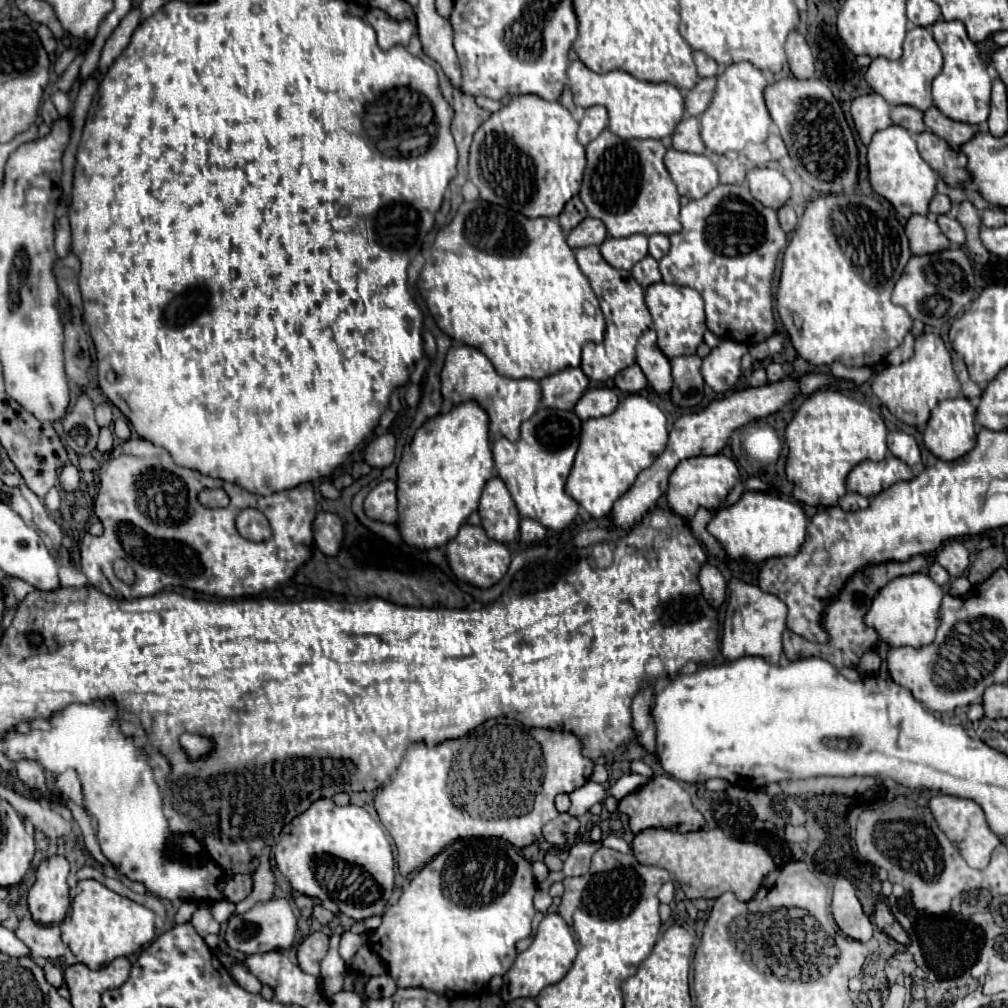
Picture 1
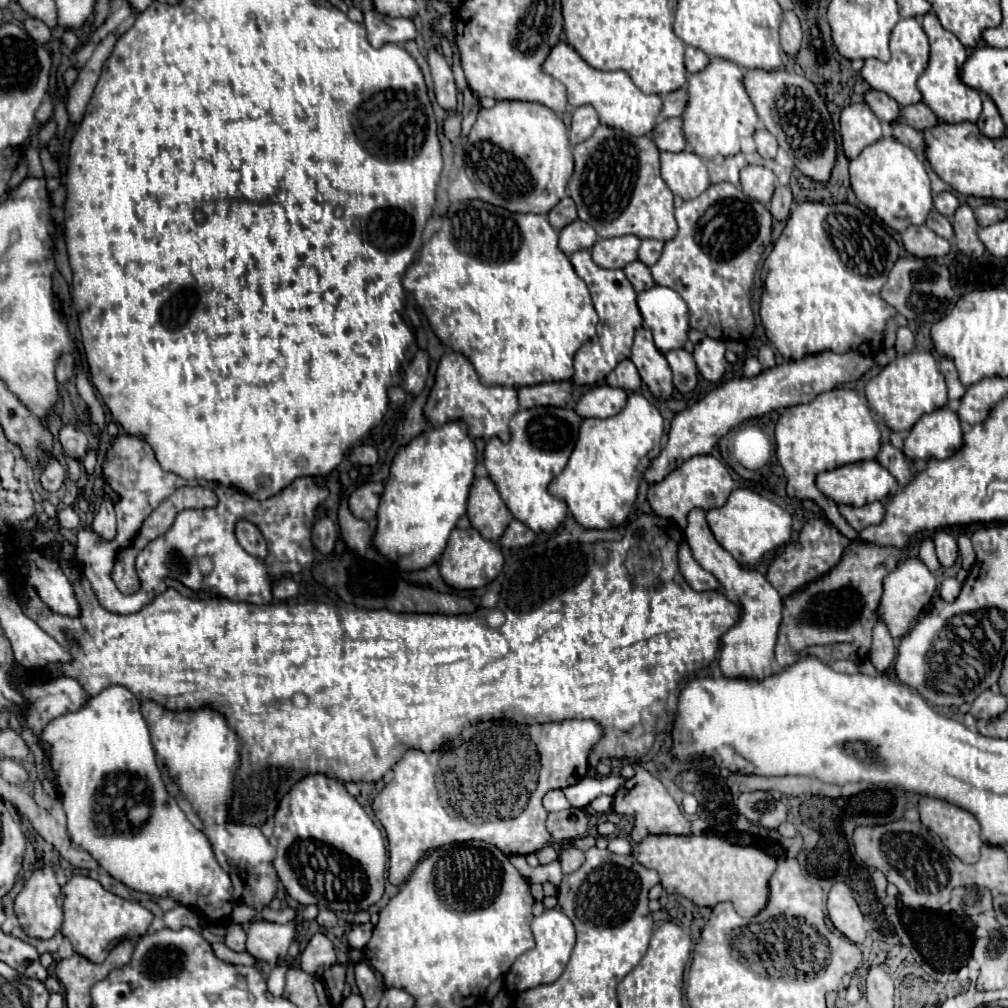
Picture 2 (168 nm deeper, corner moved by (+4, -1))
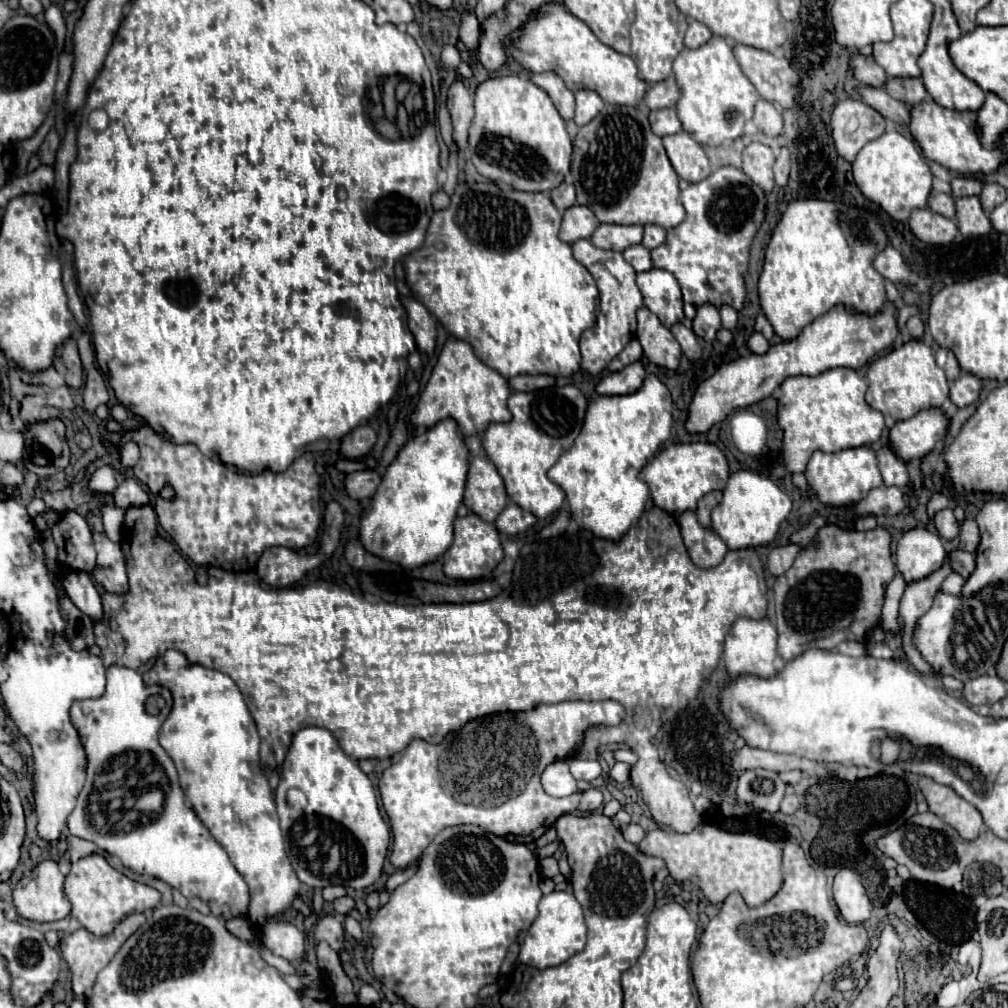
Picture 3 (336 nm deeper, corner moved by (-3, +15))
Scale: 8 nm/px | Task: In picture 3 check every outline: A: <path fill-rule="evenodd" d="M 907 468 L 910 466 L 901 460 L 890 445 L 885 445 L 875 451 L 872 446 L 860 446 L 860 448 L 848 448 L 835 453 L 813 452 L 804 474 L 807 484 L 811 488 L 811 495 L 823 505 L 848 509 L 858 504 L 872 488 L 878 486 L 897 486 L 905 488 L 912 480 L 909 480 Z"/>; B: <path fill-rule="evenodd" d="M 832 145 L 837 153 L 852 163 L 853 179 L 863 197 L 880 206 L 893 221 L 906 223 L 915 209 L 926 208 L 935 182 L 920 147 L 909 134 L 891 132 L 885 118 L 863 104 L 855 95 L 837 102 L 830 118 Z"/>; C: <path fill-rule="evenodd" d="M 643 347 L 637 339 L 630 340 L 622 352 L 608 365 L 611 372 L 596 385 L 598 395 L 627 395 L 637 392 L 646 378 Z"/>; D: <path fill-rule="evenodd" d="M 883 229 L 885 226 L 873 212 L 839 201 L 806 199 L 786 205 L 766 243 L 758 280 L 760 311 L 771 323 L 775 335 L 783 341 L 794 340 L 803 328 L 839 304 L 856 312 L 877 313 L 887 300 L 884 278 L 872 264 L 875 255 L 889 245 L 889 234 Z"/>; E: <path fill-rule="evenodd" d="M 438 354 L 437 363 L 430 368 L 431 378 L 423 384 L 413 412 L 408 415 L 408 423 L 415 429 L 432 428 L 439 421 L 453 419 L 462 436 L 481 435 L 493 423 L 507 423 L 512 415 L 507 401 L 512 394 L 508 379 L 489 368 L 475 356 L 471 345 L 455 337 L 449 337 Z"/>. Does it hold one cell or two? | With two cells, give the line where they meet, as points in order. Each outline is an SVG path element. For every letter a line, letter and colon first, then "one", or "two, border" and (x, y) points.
A: two, border (876, 451), (877, 467), (884, 484)
B: two, border (888, 129), (869, 141), (858, 152), (852, 162)
C: two, border (642, 360), (629, 363), (611, 373)
D: one
E: one

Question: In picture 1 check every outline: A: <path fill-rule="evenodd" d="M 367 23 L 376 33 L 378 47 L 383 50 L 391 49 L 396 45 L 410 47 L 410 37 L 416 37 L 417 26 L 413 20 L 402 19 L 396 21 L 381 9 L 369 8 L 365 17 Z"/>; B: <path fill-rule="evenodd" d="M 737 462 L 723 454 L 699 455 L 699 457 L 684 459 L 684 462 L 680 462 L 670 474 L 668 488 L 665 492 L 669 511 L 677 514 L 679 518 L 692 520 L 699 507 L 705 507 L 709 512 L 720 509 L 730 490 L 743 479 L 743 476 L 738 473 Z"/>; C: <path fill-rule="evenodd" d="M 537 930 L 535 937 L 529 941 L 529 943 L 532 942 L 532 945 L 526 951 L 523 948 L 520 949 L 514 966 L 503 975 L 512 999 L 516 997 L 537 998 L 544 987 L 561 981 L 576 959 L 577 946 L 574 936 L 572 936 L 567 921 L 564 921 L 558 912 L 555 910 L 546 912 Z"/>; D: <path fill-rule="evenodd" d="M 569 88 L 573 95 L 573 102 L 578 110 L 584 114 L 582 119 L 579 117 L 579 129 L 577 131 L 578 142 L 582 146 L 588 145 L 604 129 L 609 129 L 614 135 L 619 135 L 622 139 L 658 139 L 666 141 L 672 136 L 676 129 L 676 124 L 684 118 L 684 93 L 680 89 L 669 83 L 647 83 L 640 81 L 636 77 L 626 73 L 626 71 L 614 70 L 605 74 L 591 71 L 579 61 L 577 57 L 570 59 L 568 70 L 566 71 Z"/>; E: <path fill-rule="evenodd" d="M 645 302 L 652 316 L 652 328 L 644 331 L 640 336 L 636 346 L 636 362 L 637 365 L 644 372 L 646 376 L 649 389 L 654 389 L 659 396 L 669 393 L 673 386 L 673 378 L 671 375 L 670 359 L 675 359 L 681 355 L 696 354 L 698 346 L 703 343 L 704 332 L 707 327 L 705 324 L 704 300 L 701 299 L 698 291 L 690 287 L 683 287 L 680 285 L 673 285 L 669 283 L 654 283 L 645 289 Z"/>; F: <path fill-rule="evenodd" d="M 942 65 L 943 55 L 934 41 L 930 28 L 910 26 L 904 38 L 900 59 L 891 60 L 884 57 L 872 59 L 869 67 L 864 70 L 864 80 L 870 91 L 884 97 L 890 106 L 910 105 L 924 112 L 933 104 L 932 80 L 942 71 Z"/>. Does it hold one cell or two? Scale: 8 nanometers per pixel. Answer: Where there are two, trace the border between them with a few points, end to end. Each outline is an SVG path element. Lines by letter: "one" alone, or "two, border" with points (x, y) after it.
A: one
B: one
C: one
D: two, border (582, 110), (592, 105), (602, 106), (607, 113), (607, 127)
E: two, border (653, 327), (656, 334), (656, 344), (669, 360)
F: one

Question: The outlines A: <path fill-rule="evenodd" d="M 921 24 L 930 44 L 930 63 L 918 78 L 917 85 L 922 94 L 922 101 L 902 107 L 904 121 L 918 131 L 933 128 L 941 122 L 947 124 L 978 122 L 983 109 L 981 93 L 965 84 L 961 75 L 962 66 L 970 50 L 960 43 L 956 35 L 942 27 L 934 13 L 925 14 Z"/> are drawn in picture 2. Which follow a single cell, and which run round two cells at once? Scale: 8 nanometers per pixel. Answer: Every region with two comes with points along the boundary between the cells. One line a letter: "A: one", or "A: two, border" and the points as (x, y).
A: two, border (922, 101), (933, 111), (941, 121)

